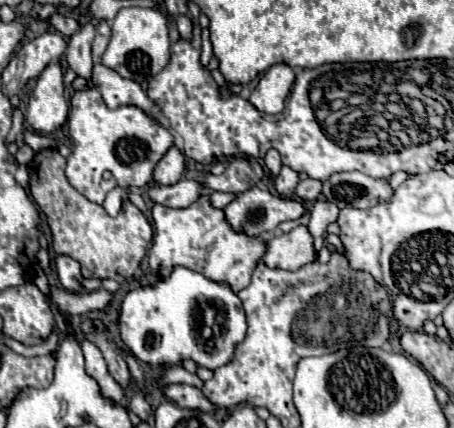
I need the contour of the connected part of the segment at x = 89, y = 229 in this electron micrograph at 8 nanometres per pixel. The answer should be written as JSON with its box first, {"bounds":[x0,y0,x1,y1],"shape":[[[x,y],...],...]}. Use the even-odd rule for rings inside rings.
{"bounds":[28,149,152,283],"shape":[[[56,149],[38,151],[28,165],[30,193],[40,207],[40,213],[46,215],[54,251],[76,259],[82,265],[82,277],[108,277],[118,283],[128,281],[146,257],[148,245],[152,243],[152,225],[132,203],[126,203],[116,217],[110,217],[102,205],[88,201],[68,183],[64,169],[66,159]]]}

